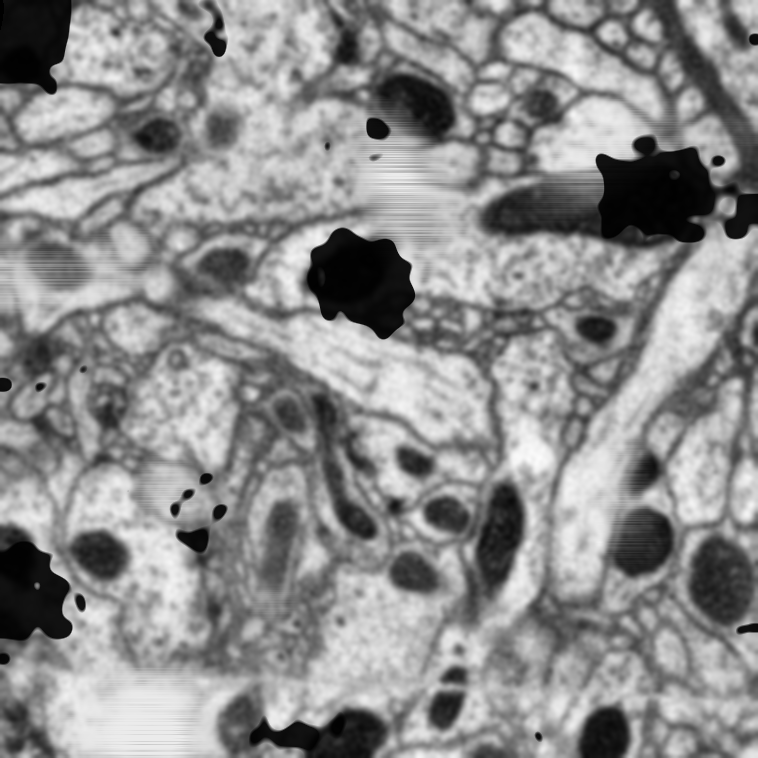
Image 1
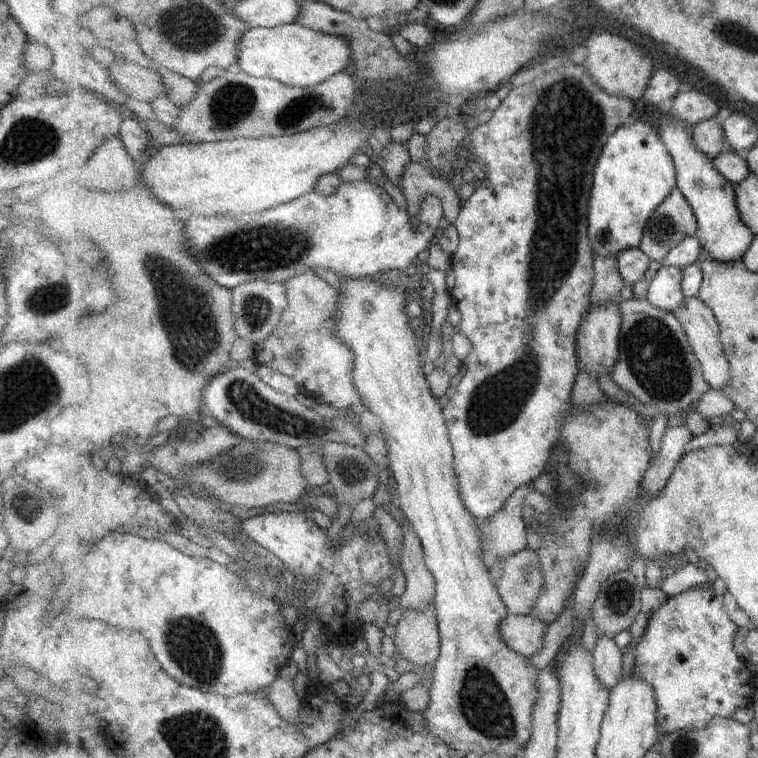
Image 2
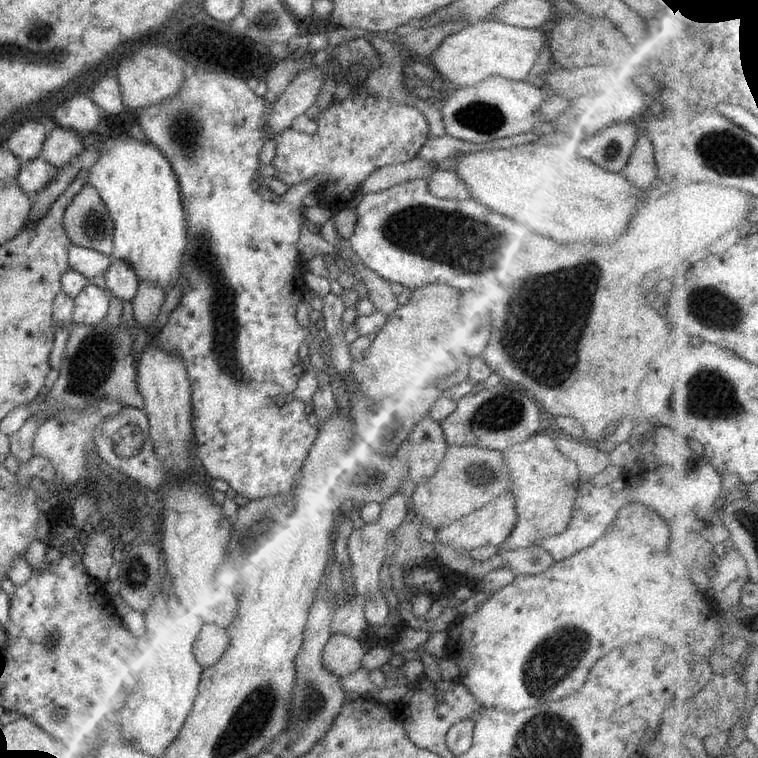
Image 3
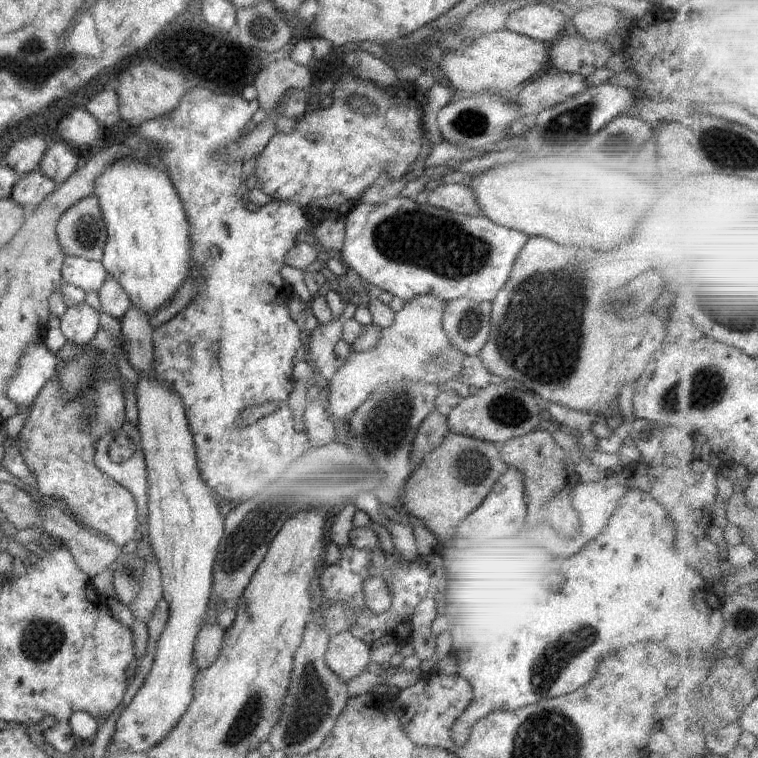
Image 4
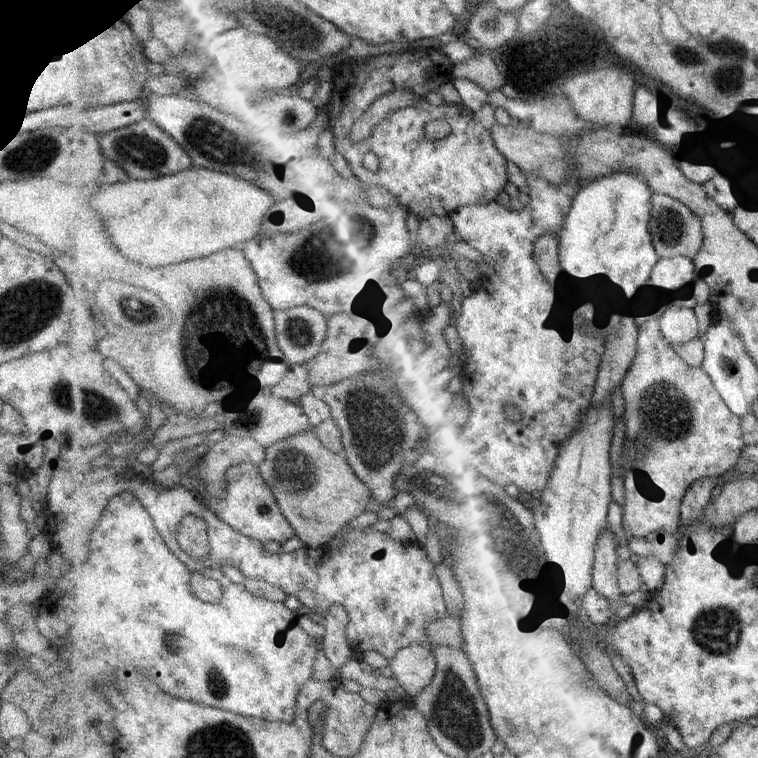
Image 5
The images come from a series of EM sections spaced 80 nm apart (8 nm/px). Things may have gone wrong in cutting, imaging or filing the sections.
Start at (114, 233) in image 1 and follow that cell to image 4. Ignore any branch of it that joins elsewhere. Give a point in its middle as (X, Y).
(208, 642)

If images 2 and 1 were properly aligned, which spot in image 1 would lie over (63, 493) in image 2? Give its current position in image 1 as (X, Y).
(251, 690)

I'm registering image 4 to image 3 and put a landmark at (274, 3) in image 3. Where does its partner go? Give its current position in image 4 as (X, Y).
(269, 9)

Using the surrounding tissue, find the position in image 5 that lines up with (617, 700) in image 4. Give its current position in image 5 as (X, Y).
(143, 706)

